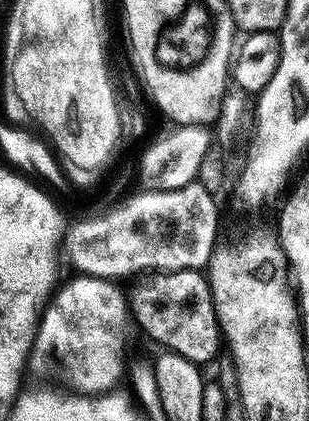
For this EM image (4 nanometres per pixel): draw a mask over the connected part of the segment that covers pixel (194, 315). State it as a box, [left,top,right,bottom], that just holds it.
[129,270,221,364]

